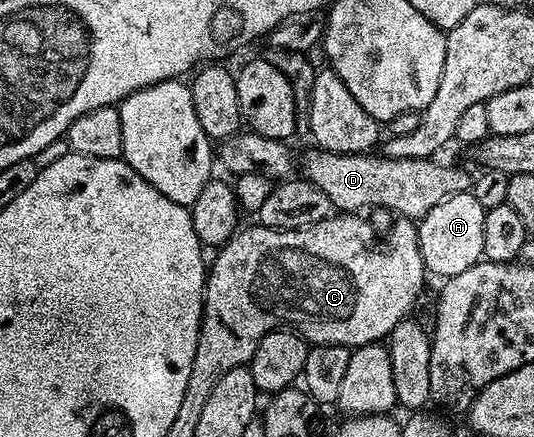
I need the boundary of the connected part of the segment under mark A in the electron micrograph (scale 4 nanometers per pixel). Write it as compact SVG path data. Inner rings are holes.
M473 190L456 193L440 205L428 209L428 213L417 220L420 255L431 276L449 277L472 269L472 265L484 259L484 217L487 208L476 201Z

